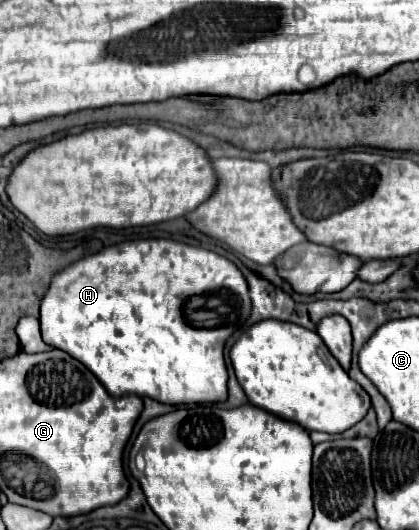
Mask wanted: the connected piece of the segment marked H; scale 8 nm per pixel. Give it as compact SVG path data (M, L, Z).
M153 238L153 240L139 240L139 242L125 242L119 246L103 248L91 256L85 256L71 266L57 272L43 296L41 302L41 334L45 344L53 348L61 348L73 358L77 358L81 364L85 364L107 388L111 396L123 396L123 394L137 394L137 396L149 396L153 400L159 400L163 404L203 404L203 402L225 402L227 400L227 368L223 358L223 344L225 340L245 324L245 320L251 314L251 298L247 290L247 280L239 272L239 268L211 252L199 246L189 246L175 240L165 238Z

